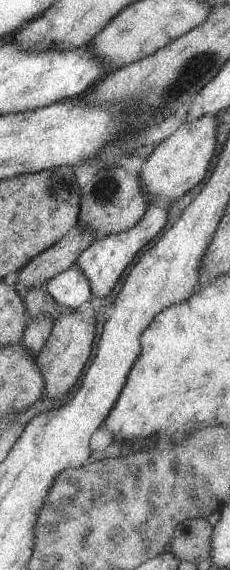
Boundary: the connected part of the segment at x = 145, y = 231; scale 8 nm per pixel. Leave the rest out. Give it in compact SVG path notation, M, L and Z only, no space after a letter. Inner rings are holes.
M148 205L140 220L136 221L132 228L116 233L113 235L106 235L97 237L75 258L73 266L78 267L81 273L88 279L91 294L98 298L108 296L109 292L116 286L120 274L136 256L136 252L150 242L164 226L166 220L167 209Z

